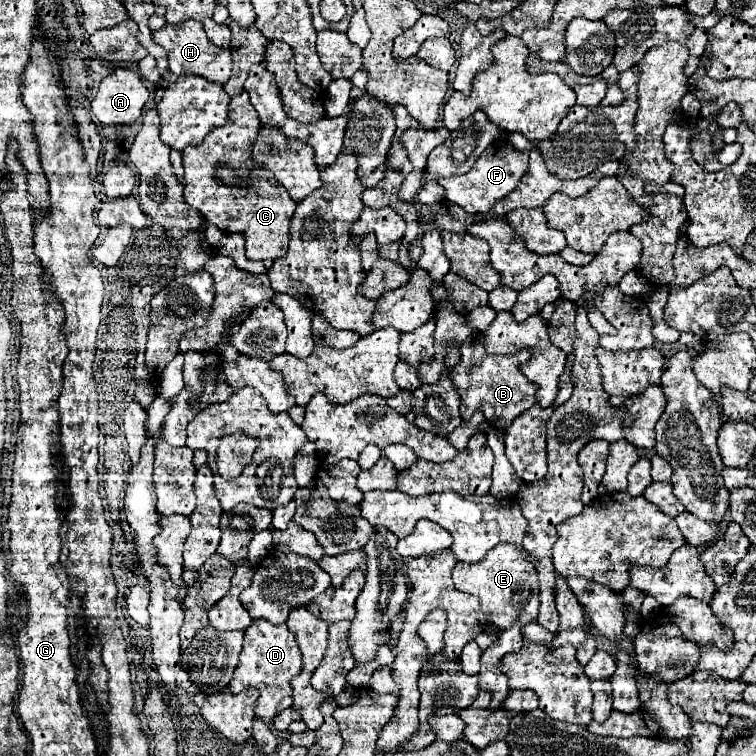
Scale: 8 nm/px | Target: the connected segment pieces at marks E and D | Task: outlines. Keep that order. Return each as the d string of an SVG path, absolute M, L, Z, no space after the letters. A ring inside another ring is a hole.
M496 544L480 562L468 564L468 562L456 562L452 568L452 580L456 590L468 592L480 598L482 610L490 624L494 624L500 630L508 630L512 622L520 622L520 628L524 628L528 622L536 622L538 618L538 576L530 560L526 558L524 550L516 548L514 544Z
M252 620L250 628L244 632L244 646L240 652L240 662L234 672L234 678L228 686L230 692L242 692L244 688L258 688L260 700L254 706L256 716L272 726L274 716L292 706L292 686L290 680L300 674L302 668L302 654L286 624L274 626L268 620Z

